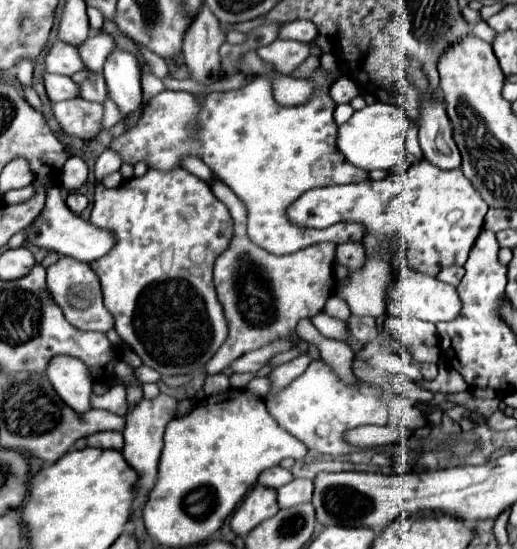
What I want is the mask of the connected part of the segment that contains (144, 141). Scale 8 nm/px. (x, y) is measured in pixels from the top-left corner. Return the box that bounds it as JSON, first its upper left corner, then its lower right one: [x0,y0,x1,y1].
[110,76,368,254]

